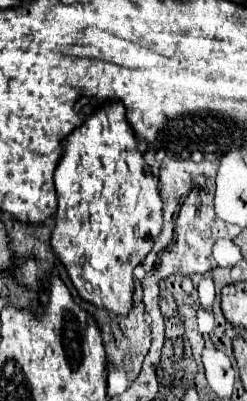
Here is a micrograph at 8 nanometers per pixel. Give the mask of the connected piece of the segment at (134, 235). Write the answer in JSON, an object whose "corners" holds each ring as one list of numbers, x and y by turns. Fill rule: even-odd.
{"corners":[[108,102,96,108,80,128,76,128,62,148,62,158,54,174,58,194,56,228,50,236,50,246,66,268,70,282,78,290,78,296,96,308,104,308,114,314,130,314,134,280,132,270,142,264,146,254,152,250,154,238,162,228,162,200,158,194,158,178,152,176,144,156,138,148,138,140,124,116,120,102]]}

